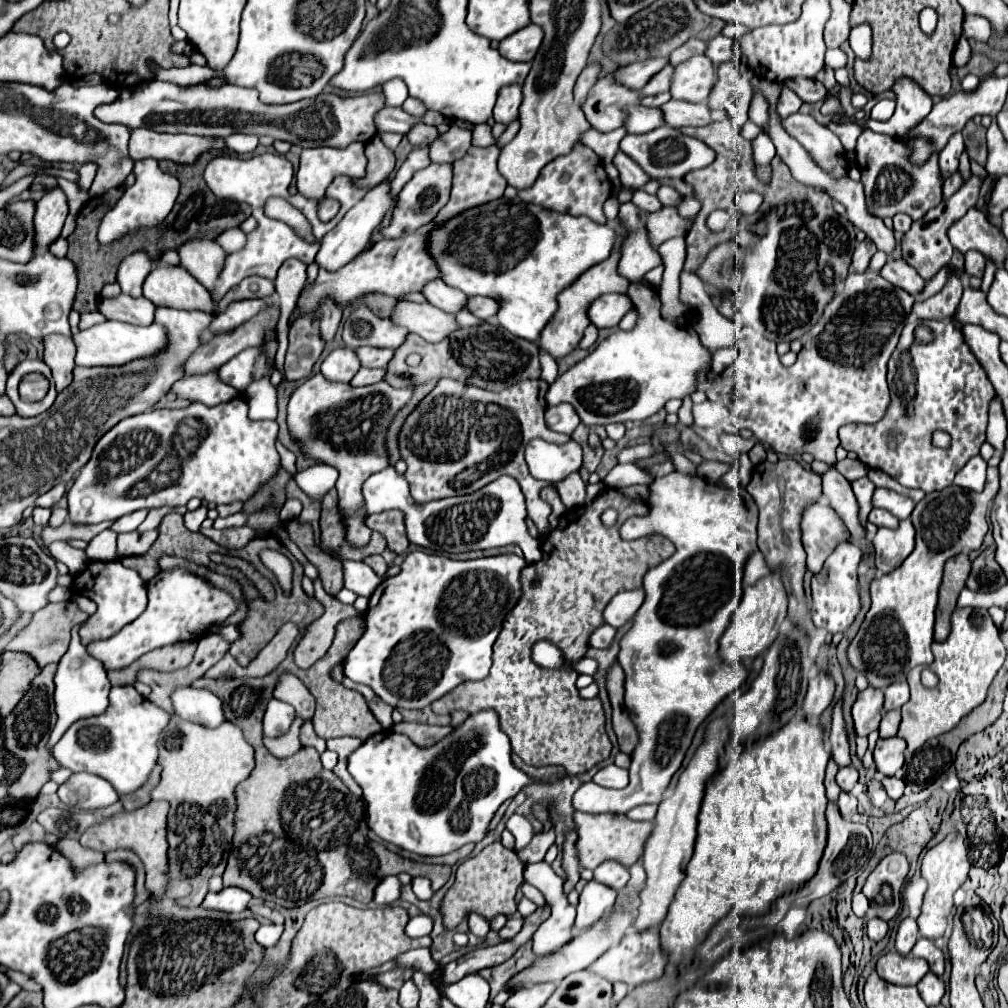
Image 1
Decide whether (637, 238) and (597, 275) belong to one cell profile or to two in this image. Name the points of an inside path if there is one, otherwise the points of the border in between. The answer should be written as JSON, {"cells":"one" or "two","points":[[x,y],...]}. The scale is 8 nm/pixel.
{"cells":"two","points":[[619,217],[627,228],[627,238],[622,242],[618,272],[622,276],[629,278],[631,283]]}

